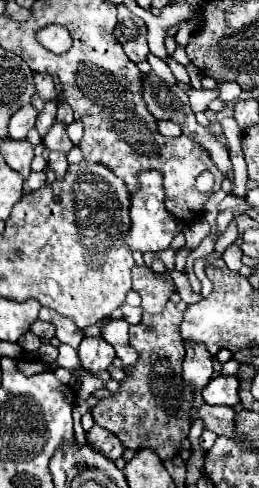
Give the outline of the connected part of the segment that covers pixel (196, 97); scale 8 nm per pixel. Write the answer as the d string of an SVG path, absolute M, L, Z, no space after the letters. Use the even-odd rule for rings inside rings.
M177 82L177 85L188 92L189 104L193 112L204 112L208 109L209 104L219 97L219 89L213 90L194 90L189 85ZM210 92L210 94L206 94Z

